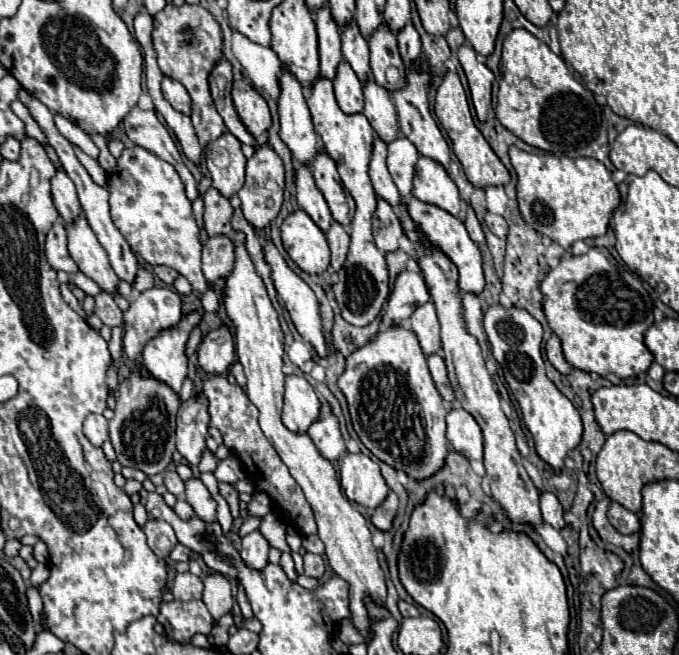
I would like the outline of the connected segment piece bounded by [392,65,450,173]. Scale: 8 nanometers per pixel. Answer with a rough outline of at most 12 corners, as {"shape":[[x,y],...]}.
{"shape":[[406,67],[394,105],[402,135],[450,173],[450,149],[428,107],[430,73]]}

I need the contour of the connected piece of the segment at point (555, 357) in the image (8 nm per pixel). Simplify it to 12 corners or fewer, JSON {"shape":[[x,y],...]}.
{"shape":[[558,335],[548,339],[546,349],[550,361],[562,375],[570,373],[570,365],[562,355]]}

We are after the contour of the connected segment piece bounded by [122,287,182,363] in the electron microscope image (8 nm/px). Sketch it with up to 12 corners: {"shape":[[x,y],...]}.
{"shape":[[152,287],[124,313],[122,347],[136,363],[146,343],[182,317],[180,295]]}

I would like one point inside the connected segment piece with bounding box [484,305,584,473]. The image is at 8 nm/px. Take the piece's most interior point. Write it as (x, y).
(515, 336)

